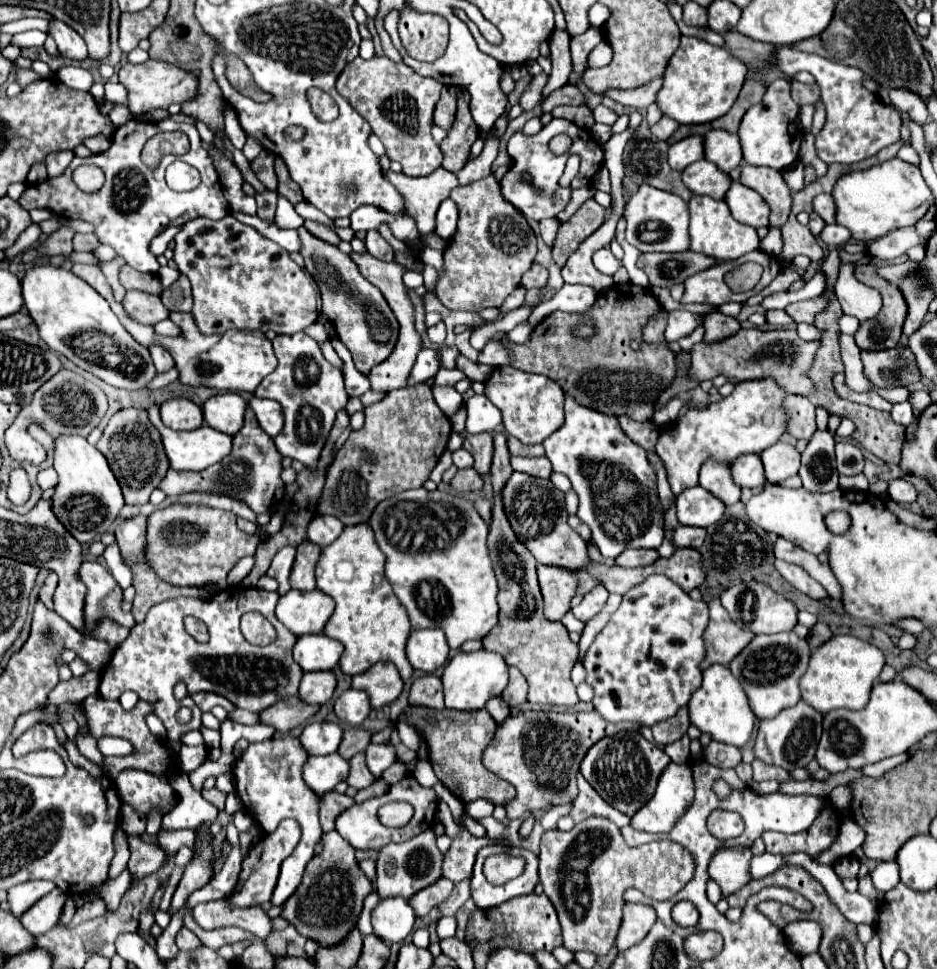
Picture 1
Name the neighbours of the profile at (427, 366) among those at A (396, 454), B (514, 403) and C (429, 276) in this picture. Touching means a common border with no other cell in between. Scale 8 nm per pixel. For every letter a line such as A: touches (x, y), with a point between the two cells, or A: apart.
A: touches (415, 384)
B: apart
C: apart

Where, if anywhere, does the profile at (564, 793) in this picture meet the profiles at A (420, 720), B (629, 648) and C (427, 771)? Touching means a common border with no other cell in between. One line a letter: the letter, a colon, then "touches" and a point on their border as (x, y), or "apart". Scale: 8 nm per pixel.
A: touches (494, 773)
B: touches (615, 722)
C: apart

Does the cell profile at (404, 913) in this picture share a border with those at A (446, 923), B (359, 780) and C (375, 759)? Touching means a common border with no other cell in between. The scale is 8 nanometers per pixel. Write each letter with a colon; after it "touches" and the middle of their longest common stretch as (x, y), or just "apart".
A: apart
B: apart
C: apart

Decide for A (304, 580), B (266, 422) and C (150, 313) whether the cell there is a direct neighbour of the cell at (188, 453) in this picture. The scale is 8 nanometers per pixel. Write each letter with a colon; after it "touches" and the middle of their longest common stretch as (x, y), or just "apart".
A: apart
B: apart
C: apart

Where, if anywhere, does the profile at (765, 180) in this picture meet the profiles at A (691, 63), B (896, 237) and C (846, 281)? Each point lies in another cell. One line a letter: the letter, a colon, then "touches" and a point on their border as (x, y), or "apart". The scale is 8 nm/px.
A: apart
B: apart
C: apart

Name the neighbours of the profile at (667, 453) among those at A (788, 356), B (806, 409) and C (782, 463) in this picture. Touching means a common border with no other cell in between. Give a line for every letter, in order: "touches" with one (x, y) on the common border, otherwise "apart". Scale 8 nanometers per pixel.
A: touches (765, 378)
B: touches (784, 413)
C: touches (768, 447)

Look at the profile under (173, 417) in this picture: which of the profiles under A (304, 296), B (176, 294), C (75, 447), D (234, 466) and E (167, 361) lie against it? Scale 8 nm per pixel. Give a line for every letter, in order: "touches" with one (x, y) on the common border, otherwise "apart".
A: apart
B: apart
C: apart
D: apart
E: apart

